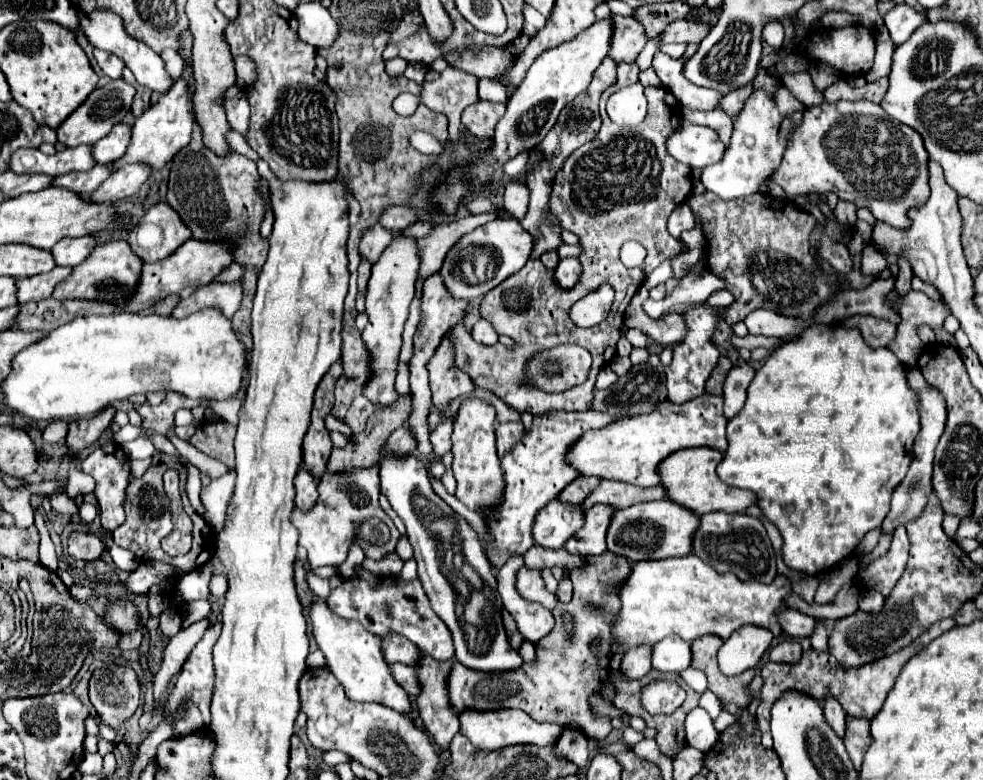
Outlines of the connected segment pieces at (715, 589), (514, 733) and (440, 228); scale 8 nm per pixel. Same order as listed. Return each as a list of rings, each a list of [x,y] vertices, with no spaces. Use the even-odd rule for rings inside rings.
[[[681,556],[667,560],[641,560],[633,564],[627,582],[619,588],[621,610],[611,624],[613,654],[625,654],[641,644],[655,644],[663,636],[677,634],[685,642],[693,642],[705,634],[717,634],[727,640],[733,630],[755,624],[769,628],[781,636],[775,624],[775,608],[783,608],[783,598],[789,594],[789,578],[777,576],[773,584],[759,584],[753,580],[741,582],[731,574],[717,574],[709,564],[697,556]]]
[[[503,708],[499,712],[471,712],[465,710],[459,714],[461,722],[461,734],[469,738],[473,746],[479,750],[501,750],[505,746],[513,744],[533,744],[533,746],[551,746],[557,744],[559,738],[563,736],[565,728],[559,724],[549,724],[549,722],[535,722],[531,716],[527,716],[523,710],[513,710],[513,708]]]
[[[469,214],[461,220],[435,224],[427,236],[417,238],[417,248],[419,248],[419,258],[421,258],[419,278],[433,276],[439,270],[439,264],[443,264],[443,256],[449,252],[451,244],[455,244],[459,236],[475,230],[477,226],[487,224],[491,218],[495,220],[497,216],[495,214]]]

